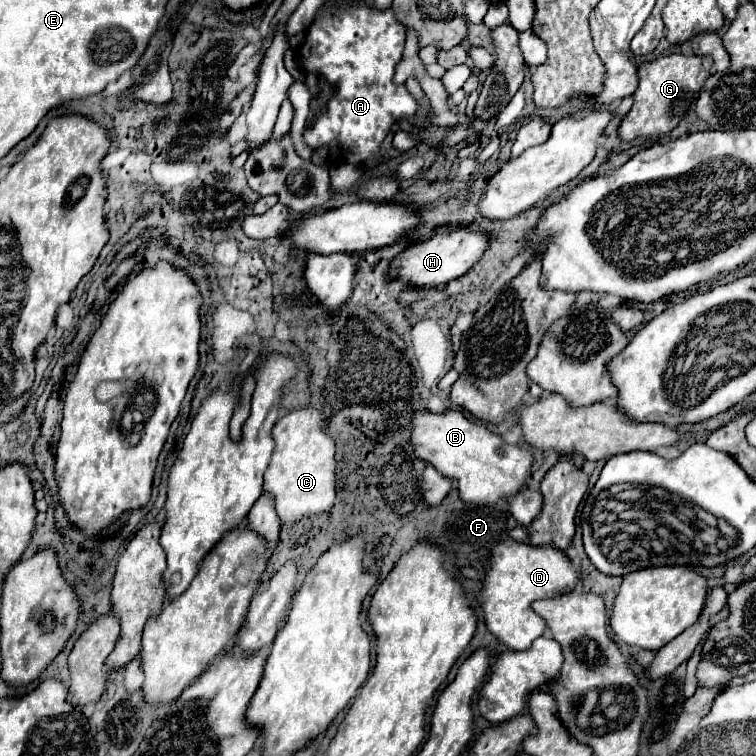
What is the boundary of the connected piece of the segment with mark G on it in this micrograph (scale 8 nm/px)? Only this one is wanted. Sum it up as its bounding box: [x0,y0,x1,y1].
[618,54,710,142]

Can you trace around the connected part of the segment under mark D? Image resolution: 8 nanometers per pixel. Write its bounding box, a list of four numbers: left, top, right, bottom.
[478,540,580,650]

